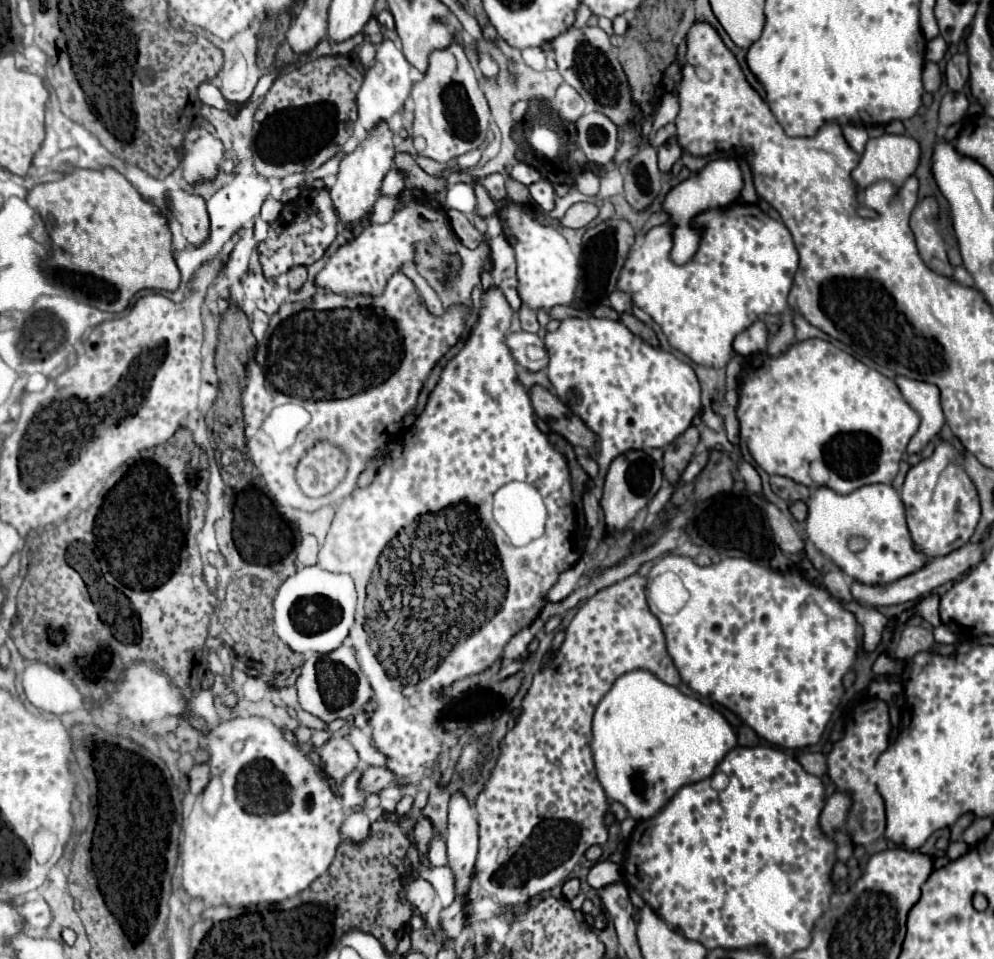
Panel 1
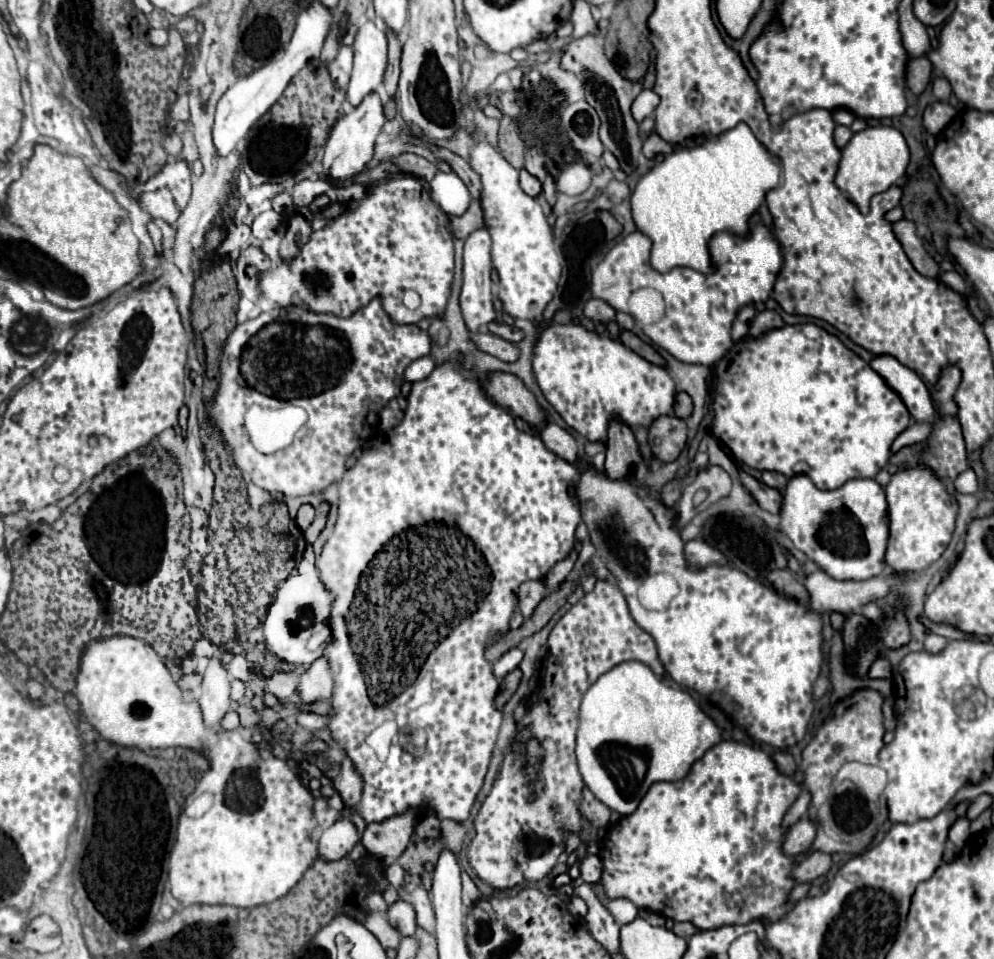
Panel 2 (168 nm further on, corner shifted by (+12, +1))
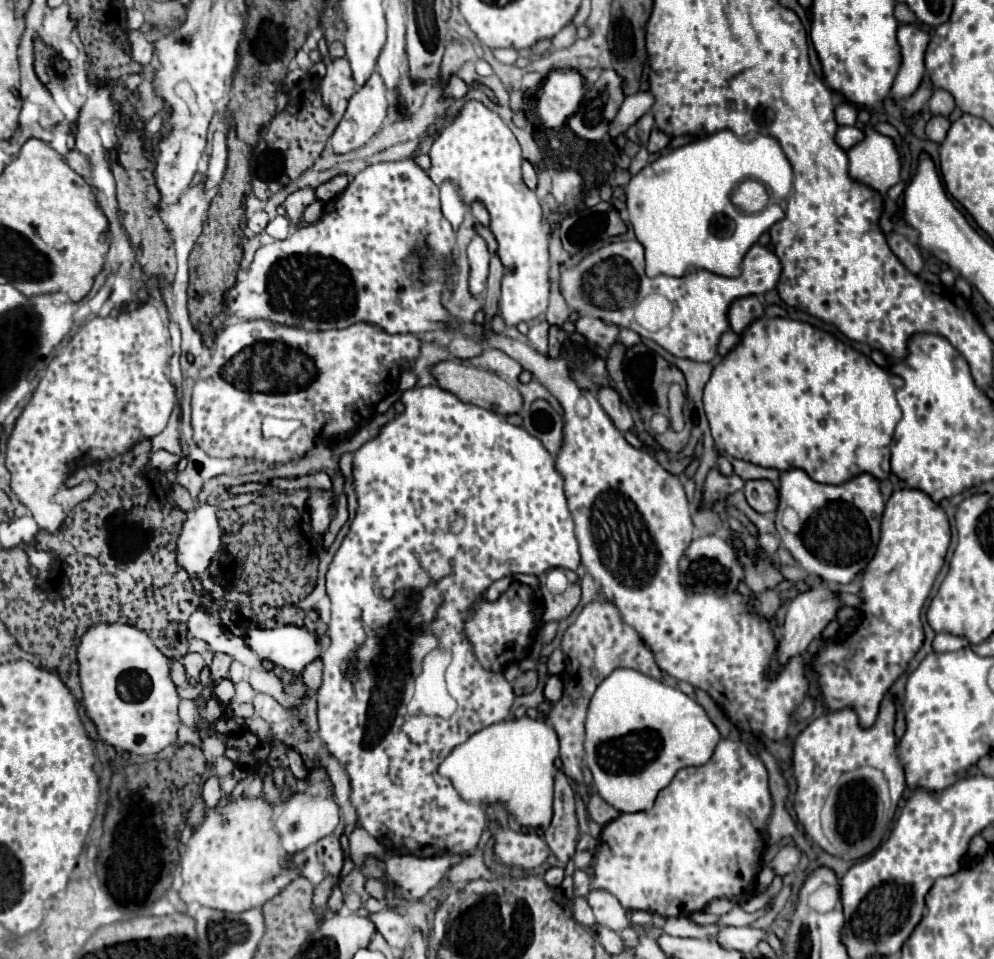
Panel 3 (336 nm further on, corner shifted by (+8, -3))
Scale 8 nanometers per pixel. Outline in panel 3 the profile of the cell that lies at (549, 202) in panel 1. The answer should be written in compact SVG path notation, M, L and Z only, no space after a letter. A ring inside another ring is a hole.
M525 160L523 162L523 182L527 184L527 188L535 190L537 188L537 174L535 174L535 168Z

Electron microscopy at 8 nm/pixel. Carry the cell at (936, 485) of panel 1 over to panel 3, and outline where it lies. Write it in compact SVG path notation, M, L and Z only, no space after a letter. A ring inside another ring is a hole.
M903 488L891 494L881 520L881 542L861 574L861 614L855 618L855 626L847 628L851 634L845 644L837 646L837 642L825 642L815 660L819 686L829 710L851 706L863 728L875 722L883 696L923 646L921 608L945 564L949 540L951 526L945 510L923 490Z

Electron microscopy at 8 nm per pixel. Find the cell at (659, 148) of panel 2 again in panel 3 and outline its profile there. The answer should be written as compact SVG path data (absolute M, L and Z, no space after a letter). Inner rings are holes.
M653 128L653 132L651 132L651 138L649 138L649 144L647 144L647 150L649 152L661 152L667 144L669 144L669 136L667 134L663 134L663 132L659 132L657 128Z

